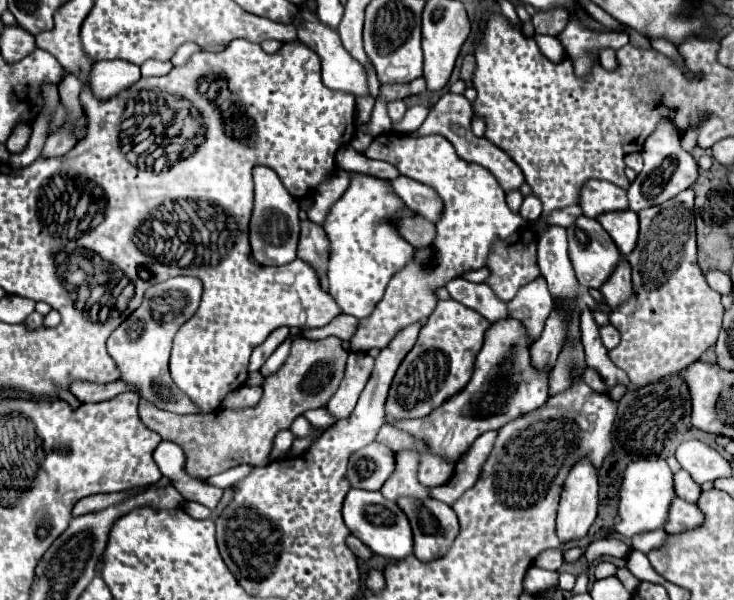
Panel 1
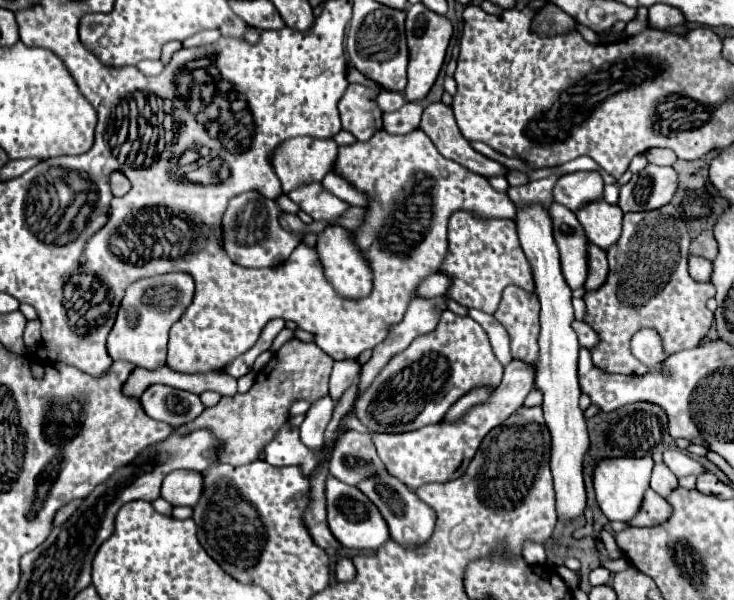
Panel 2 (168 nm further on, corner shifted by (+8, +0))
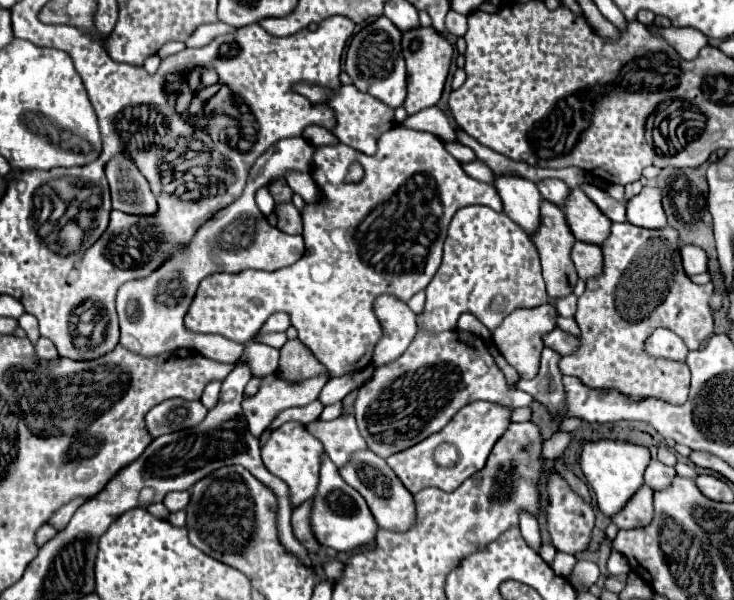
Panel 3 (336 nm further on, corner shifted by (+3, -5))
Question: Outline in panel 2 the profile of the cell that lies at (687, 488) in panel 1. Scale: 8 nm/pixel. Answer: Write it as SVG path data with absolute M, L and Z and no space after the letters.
M655 463L653 475L651 475L651 489L657 491L661 497L667 497L677 487L677 477L665 463Z

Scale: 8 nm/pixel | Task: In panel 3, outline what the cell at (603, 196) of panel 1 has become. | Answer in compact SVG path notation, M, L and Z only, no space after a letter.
M542 180L538 184L538 190L542 194L544 200L556 204L556 206L564 206L568 194L570 194L570 186L564 184L562 180Z

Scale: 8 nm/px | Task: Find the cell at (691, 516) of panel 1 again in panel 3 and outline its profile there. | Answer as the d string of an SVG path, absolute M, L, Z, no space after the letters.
M642 486L638 494L624 506L620 514L612 518L612 522L618 528L638 528L638 526L648 526L650 518L654 518L654 500L652 500L652 490L650 486Z

